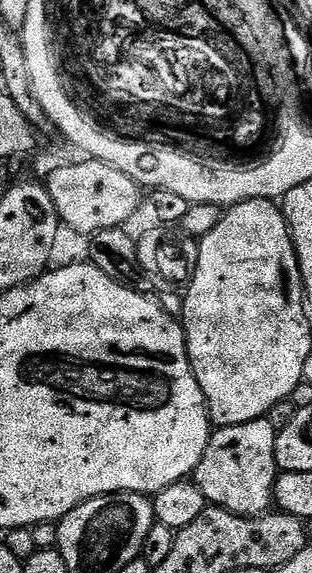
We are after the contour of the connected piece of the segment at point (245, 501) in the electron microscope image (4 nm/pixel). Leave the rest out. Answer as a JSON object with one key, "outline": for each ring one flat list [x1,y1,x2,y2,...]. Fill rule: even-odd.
{"outline":[[266,418,211,431,208,450,204,450,204,458,200,458,200,466,192,477,194,483,200,486,207,505,228,510,234,516,261,516,269,513,274,504,274,484,279,474,276,462,277,437,278,432]]}

